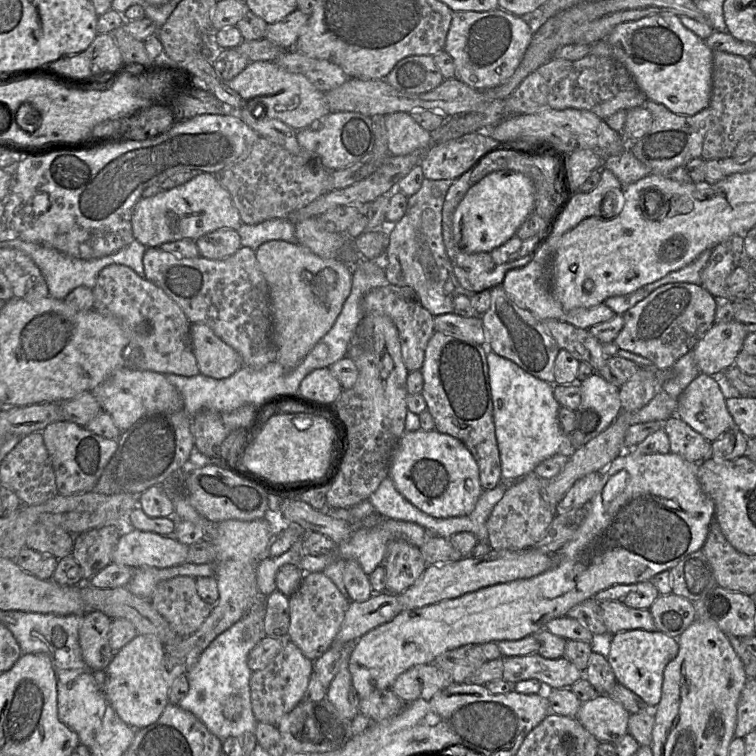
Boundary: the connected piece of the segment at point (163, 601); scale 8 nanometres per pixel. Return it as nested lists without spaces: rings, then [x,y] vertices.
[[[177,576],[160,582],[150,601],[181,637],[196,632],[212,610],[212,606],[198,595],[196,579],[190,576]]]

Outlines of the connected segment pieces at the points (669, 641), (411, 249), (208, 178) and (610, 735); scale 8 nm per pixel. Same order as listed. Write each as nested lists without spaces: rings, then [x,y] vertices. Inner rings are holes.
[[[626,630],[609,636],[603,647],[618,683],[637,694],[648,706],[655,708],[661,699],[664,669],[679,651],[677,638],[660,631]]]
[[[424,178],[420,189],[409,196],[407,209],[403,217],[392,224],[389,229],[389,243],[384,252],[383,268],[391,284],[397,286],[410,286],[417,293],[421,304],[434,316],[454,312],[453,299],[457,295],[470,296],[475,292],[467,291],[455,276],[452,263],[447,255],[442,236],[442,209],[453,179],[430,180]]]
[[[201,173],[188,182],[144,198],[135,205],[131,218],[132,233],[136,241],[147,248],[163,243],[191,239],[219,229],[237,230],[242,224],[230,193],[216,180],[214,174]]]
[[[607,694],[583,702],[575,718],[599,742],[618,741],[628,733],[630,713]]]

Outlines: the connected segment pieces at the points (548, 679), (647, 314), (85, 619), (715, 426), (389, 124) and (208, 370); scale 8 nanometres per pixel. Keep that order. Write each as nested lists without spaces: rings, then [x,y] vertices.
[[[538,653],[503,657],[502,679],[512,684],[536,679],[547,689],[570,688],[583,676],[584,672],[565,657],[547,659]]]
[[[674,282],[662,285],[622,314],[623,328],[613,342],[619,349],[649,359],[654,369],[668,371],[712,327],[717,306],[718,299],[701,284]]]
[[[98,610],[82,616],[79,644],[85,663],[93,670],[105,671],[116,653],[110,646],[111,623],[112,619]]]
[[[699,373],[678,398],[675,415],[703,435],[709,442],[716,440],[725,432],[738,429],[727,408],[726,398],[717,378],[703,373]]]
[[[408,112],[384,115],[390,155],[407,155],[417,149],[426,149],[430,132],[422,128]]]
[[[193,323],[190,334],[200,374],[214,379],[224,379],[243,367],[240,355],[209,326]]]

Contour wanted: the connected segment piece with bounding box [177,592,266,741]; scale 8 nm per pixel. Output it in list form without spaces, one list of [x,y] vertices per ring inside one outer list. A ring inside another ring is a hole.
[[[259,592],[258,601],[239,621],[218,635],[186,673],[189,689],[177,705],[194,714],[221,741],[229,737],[254,733],[256,730],[258,721],[252,711],[250,693],[252,671],[248,666],[248,654],[266,636],[263,630],[265,614],[266,598]],[[230,696],[239,696],[242,701],[242,712],[238,720],[228,720],[223,715],[224,703]]]

